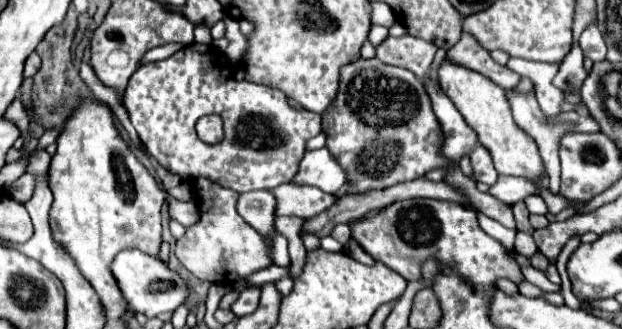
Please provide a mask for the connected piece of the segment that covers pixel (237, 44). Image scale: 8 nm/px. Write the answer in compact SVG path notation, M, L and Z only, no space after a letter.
M224 16L224 24L226 24L226 38L230 40L230 46L224 50L226 58L234 64L238 64L246 52L246 36L238 30L238 20L230 18L230 16Z

